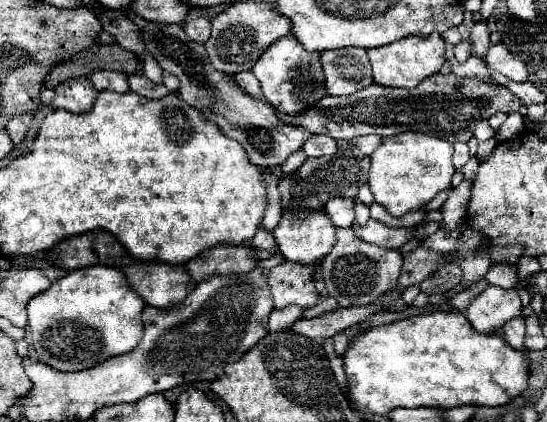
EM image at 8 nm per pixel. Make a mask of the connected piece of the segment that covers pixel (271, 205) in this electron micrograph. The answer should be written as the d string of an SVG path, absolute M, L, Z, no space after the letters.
M264 172L264 178L266 178L266 184L268 184L268 208L266 208L266 214L264 214L264 230L272 232L276 228L276 224L280 222L280 216L282 216L282 210L280 210L280 204L278 204L278 178L270 176Z

